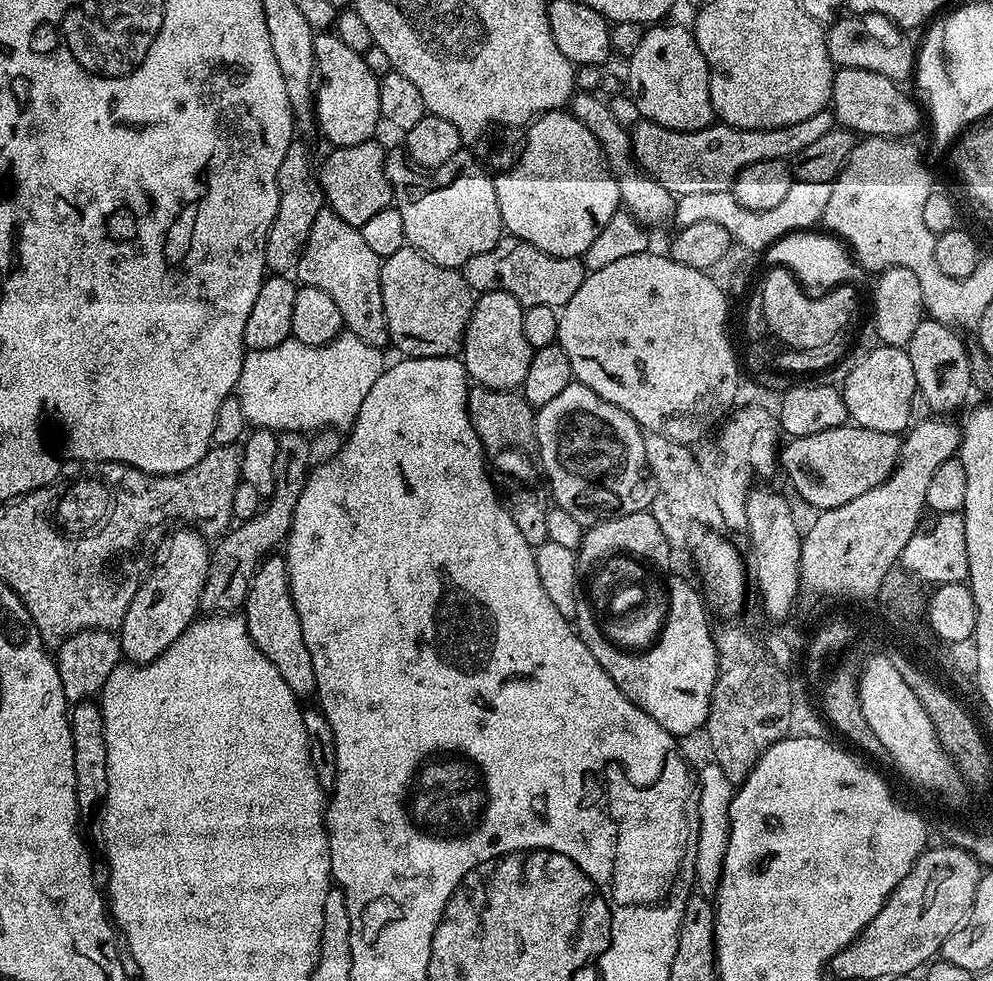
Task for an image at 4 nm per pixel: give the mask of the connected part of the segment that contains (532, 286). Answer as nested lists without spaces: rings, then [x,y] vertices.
[[[511,234],[501,235],[500,241],[486,254],[477,254],[466,262],[462,269],[464,280],[473,293],[508,292],[525,308],[530,306],[550,306],[557,310],[563,308],[578,286],[582,286],[586,275],[585,261],[575,256],[551,256],[538,246],[530,246],[522,238]]]

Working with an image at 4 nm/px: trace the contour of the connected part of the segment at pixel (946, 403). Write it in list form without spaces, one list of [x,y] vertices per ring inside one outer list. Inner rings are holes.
[[[924,318],[916,330],[913,337],[910,338],[906,351],[910,358],[910,366],[914,366],[914,378],[916,386],[921,397],[928,399],[928,404],[933,408],[936,414],[952,414],[955,408],[960,408],[964,404],[964,399],[968,395],[973,395],[972,371],[970,370],[970,348],[960,341],[961,333],[957,329],[938,322],[931,318]]]

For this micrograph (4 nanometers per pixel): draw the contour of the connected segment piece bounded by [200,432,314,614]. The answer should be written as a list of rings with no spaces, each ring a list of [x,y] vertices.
[[[282,432],[277,435],[278,462],[274,462],[274,490],[267,497],[266,503],[259,513],[249,520],[237,523],[235,527],[224,533],[215,541],[208,558],[208,577],[206,586],[202,586],[201,609],[208,614],[232,614],[243,609],[244,602],[248,598],[248,586],[252,582],[252,576],[256,573],[256,567],[265,556],[273,551],[275,544],[283,545],[288,538],[288,531],[294,518],[294,506],[298,506],[298,498],[302,498],[302,490],[308,481],[308,474],[314,465],[310,462],[309,437],[302,432]]]

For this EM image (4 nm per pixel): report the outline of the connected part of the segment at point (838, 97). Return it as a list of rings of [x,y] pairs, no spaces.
[[[836,68],[832,77],[832,99],[830,101],[830,107],[836,116],[839,127],[853,134],[859,134],[864,138],[869,136],[908,138],[911,137],[908,135],[920,124],[920,112],[922,116],[922,108],[919,103],[916,105],[900,88],[903,87],[897,81],[886,78],[882,74],[874,74],[874,70]]]

